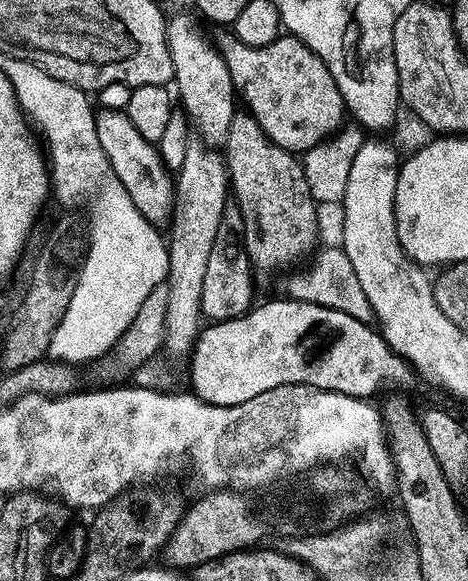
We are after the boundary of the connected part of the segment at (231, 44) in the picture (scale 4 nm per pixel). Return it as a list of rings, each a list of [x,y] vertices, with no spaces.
[[[226,35],[222,41],[219,41],[219,50],[221,58],[231,71],[231,79],[240,100],[241,97],[245,100],[244,108],[256,119],[259,127],[263,127],[263,131],[274,145],[301,155],[326,138],[332,137],[342,128],[346,120],[344,117],[347,117],[343,95],[331,71],[327,71],[323,59],[319,59],[319,55],[312,53],[298,37],[282,35],[263,47],[251,47],[232,35]]]

